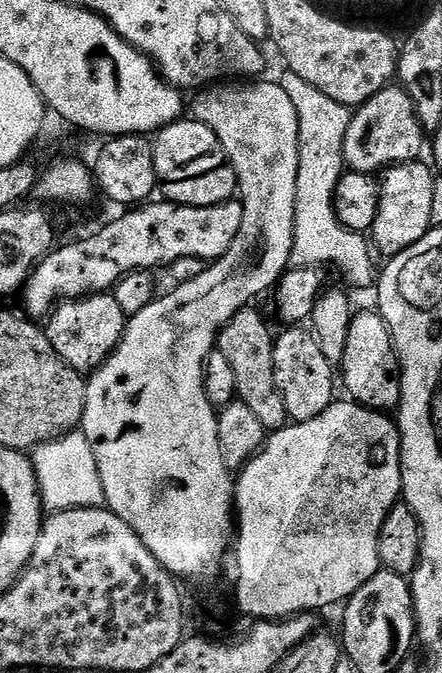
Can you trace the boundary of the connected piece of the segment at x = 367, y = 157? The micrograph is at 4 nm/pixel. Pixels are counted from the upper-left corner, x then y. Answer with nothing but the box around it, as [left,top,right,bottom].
[344,86,426,174]

